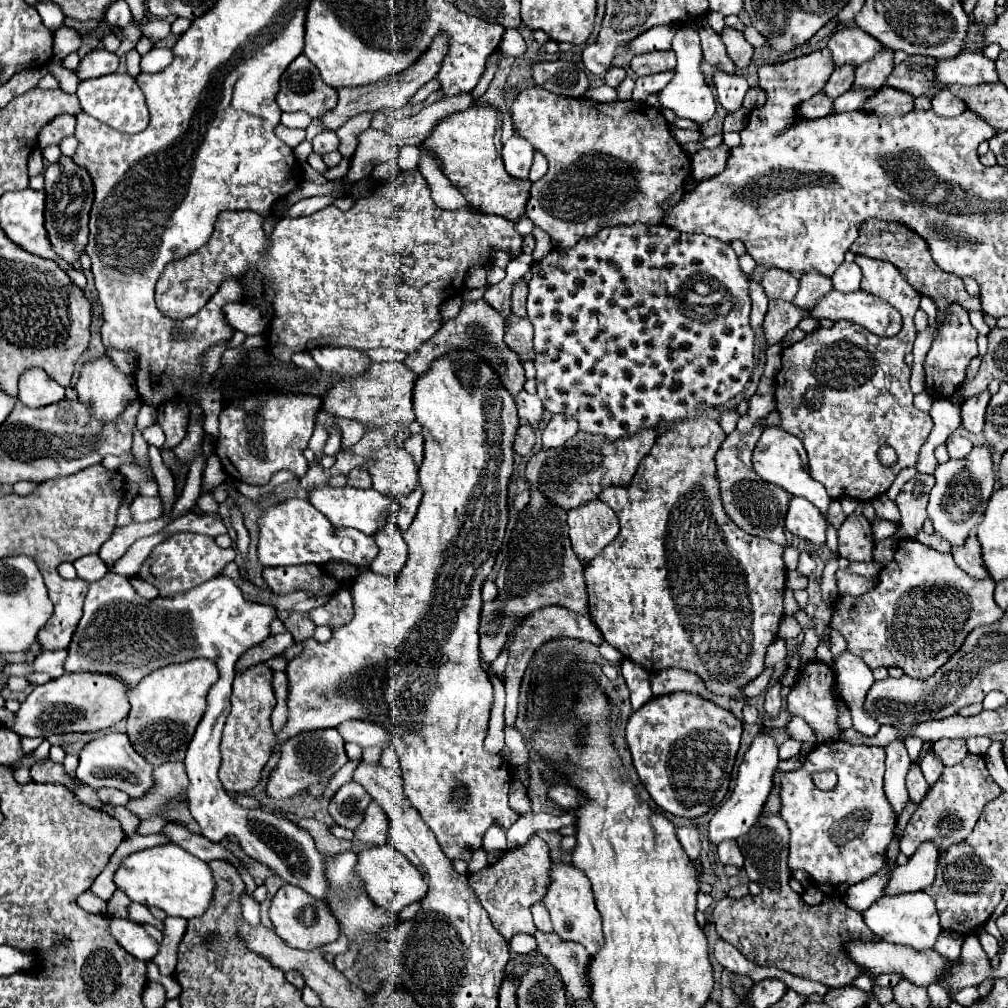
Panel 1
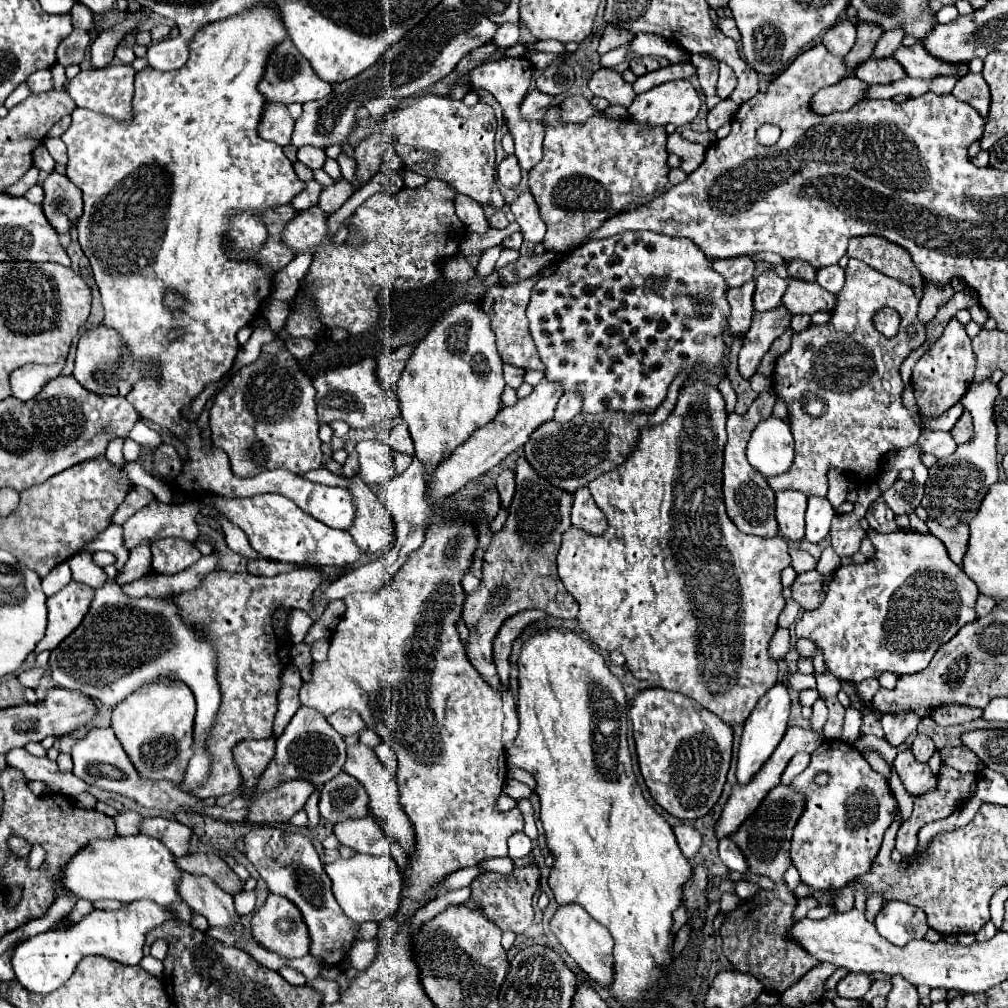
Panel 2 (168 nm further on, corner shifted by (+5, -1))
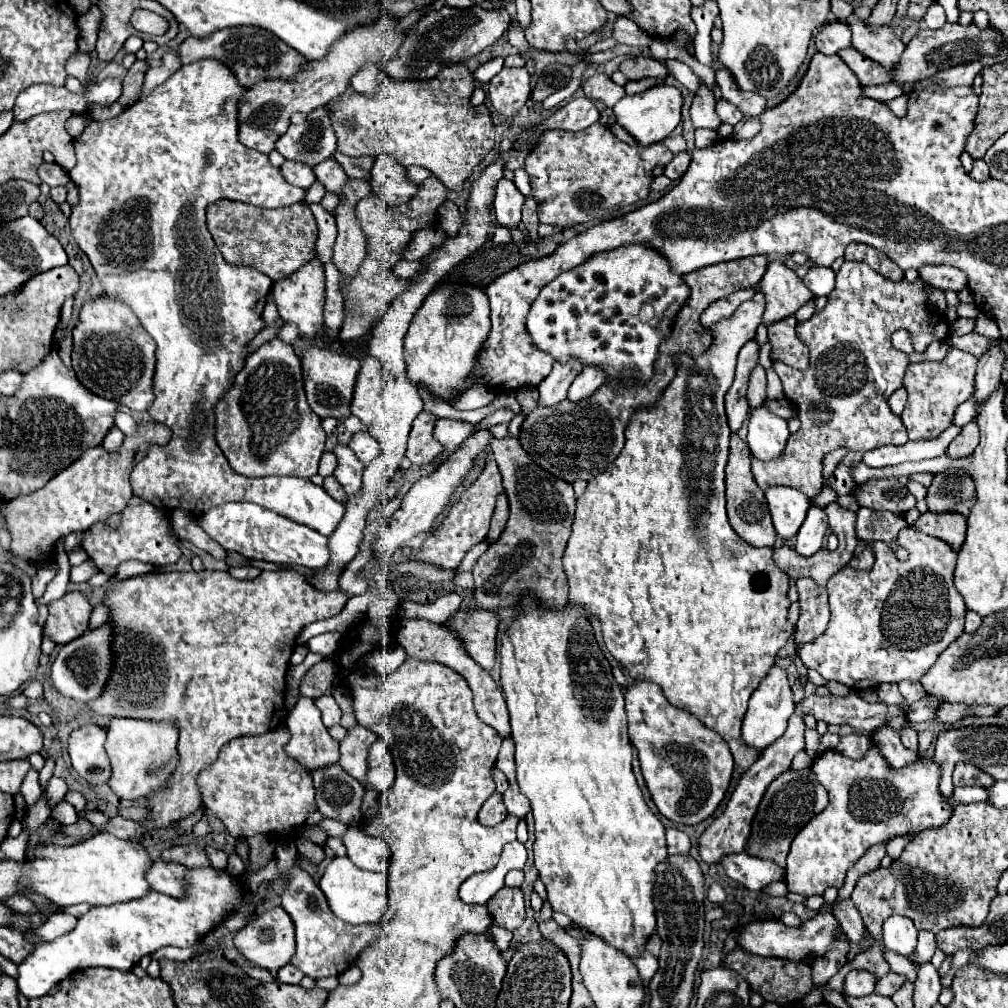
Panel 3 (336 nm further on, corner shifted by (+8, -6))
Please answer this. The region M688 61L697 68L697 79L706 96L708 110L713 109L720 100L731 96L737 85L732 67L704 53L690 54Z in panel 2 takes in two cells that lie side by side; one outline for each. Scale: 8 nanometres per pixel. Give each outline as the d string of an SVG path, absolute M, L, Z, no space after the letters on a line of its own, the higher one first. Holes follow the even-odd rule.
M690 54L688 61L697 68L697 79L703 91L706 107L713 109L719 103L719 96L716 96L716 84L718 81L718 59L710 54Z
M718 62L718 81L716 84L716 96L719 99L727 99L733 93L737 85L737 79L732 67L724 62Z

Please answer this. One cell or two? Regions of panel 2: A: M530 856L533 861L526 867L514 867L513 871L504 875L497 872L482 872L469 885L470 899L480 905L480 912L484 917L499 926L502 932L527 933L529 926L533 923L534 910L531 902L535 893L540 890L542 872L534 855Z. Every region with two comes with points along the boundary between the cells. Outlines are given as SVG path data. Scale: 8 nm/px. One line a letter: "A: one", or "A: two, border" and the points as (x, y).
A: one

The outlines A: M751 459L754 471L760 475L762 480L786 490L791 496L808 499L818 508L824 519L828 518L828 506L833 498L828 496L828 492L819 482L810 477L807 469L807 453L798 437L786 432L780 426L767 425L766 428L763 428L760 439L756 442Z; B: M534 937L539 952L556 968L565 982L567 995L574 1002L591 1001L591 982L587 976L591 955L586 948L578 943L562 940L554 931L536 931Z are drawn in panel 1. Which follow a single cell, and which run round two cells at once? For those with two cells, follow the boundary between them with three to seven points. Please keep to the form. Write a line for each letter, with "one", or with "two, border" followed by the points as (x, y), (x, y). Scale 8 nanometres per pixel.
A: one
B: one

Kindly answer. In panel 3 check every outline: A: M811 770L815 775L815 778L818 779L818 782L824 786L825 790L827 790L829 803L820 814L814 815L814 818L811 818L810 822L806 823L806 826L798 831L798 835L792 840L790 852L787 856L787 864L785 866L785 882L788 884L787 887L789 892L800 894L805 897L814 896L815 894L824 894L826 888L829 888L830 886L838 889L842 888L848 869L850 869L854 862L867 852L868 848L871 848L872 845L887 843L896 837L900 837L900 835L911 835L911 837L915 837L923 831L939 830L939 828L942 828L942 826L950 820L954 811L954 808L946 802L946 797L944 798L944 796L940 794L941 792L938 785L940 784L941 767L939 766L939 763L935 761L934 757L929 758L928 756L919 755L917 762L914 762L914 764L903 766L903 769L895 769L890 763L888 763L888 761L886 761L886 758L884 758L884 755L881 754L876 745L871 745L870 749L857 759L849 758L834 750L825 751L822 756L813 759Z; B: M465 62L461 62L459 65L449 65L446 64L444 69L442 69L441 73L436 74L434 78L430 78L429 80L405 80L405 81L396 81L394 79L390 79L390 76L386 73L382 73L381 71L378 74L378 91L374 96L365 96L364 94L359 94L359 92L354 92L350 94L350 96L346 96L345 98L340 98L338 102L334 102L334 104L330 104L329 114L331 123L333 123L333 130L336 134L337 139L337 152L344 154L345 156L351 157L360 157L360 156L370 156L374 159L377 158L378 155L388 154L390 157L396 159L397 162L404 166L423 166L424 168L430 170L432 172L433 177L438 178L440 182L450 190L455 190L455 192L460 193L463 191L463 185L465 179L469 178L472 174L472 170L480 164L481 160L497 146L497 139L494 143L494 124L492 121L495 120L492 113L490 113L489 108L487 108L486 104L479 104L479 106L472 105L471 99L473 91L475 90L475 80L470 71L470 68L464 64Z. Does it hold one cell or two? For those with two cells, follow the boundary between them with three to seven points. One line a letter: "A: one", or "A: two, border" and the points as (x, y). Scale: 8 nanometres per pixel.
A: one
B: one

